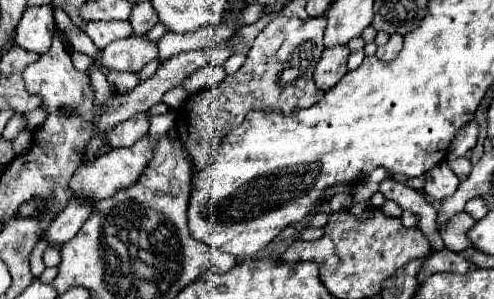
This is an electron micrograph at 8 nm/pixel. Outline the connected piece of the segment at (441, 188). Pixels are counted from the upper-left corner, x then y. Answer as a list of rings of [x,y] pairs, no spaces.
[[[443,161],[443,163],[435,165],[431,171],[427,171],[427,181],[425,181],[423,191],[435,199],[447,199],[455,193],[457,185],[459,185],[459,179]]]

